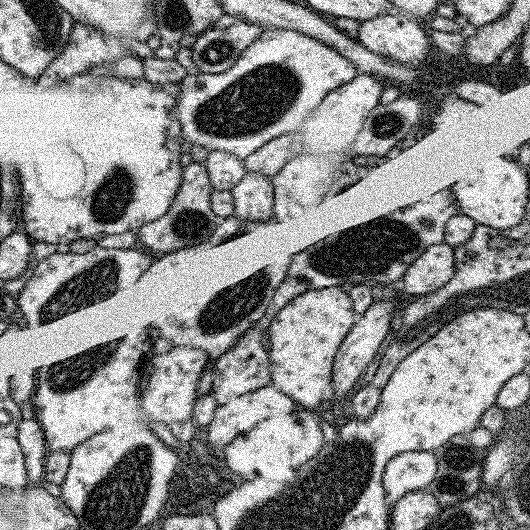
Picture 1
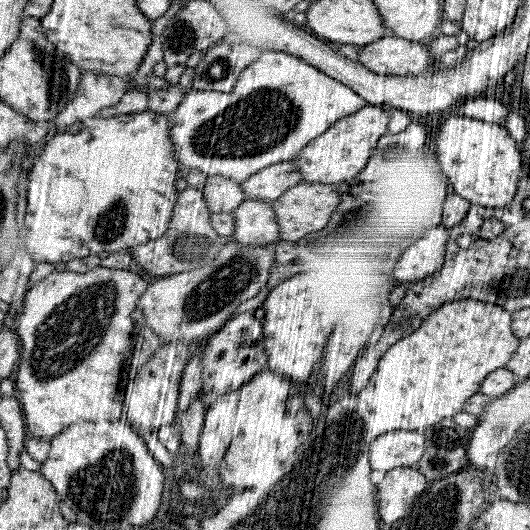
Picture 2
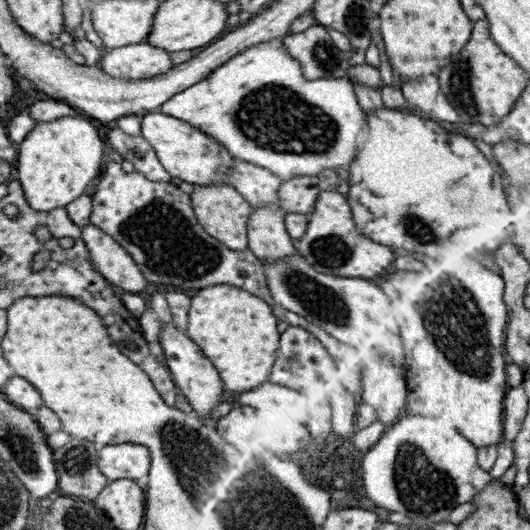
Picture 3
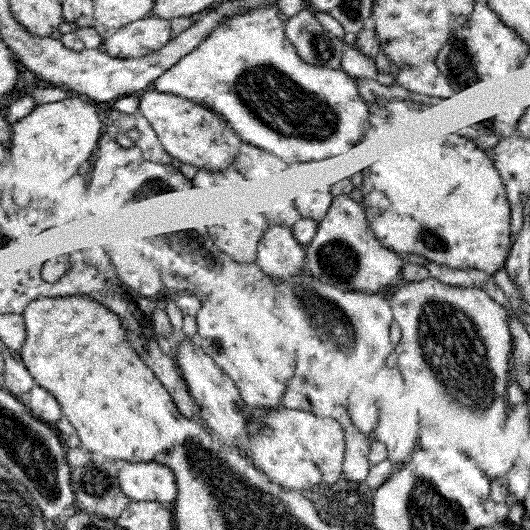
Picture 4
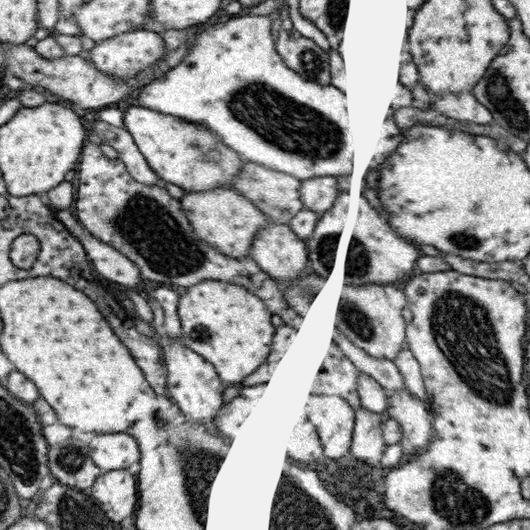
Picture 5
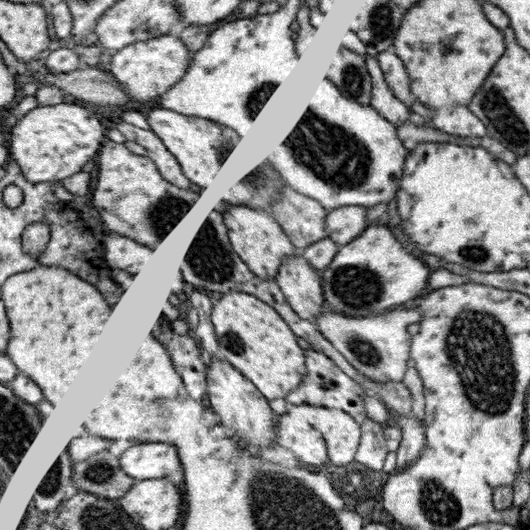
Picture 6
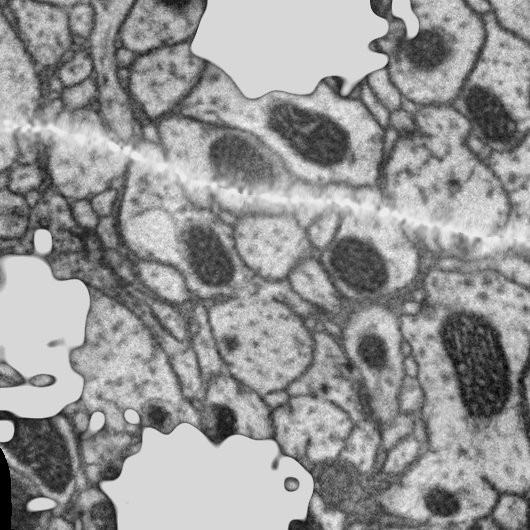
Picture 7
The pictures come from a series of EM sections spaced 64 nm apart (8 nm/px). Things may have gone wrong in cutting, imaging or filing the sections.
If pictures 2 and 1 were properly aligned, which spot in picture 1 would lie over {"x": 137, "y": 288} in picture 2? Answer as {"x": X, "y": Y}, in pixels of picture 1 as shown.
{"x": 135, "y": 268}

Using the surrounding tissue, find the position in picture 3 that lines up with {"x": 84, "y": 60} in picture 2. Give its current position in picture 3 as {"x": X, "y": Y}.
{"x": 433, "y": 56}

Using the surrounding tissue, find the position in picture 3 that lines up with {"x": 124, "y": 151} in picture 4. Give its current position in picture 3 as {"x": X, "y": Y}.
{"x": 130, "y": 173}

